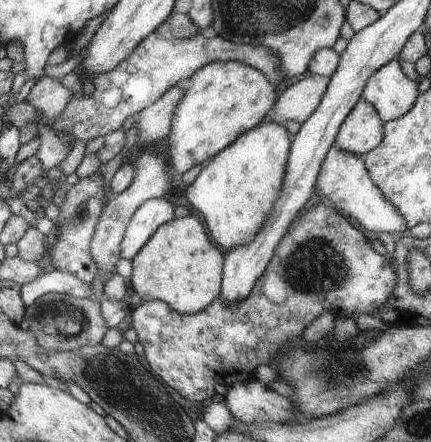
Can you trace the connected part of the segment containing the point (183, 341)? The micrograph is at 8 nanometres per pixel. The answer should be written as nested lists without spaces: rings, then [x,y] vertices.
[[[313,205],[307,213],[295,217],[289,231],[277,245],[277,255],[265,267],[265,273],[259,277],[257,285],[249,293],[249,297],[235,305],[225,305],[219,297],[199,311],[197,315],[181,315],[173,311],[163,301],[145,301],[131,315],[131,327],[137,333],[137,339],[143,347],[143,361],[151,371],[175,391],[177,399],[189,401],[203,401],[215,395],[213,385],[225,385],[227,389],[235,383],[247,383],[255,379],[257,365],[269,365],[275,351],[301,335],[301,331],[321,313],[329,311],[335,319],[337,317],[355,317],[355,315],[377,315],[385,309],[387,299],[397,287],[397,273],[393,265],[389,265],[387,257],[377,255],[371,249],[371,241],[367,241],[361,231],[351,227],[337,209],[329,209]]]

